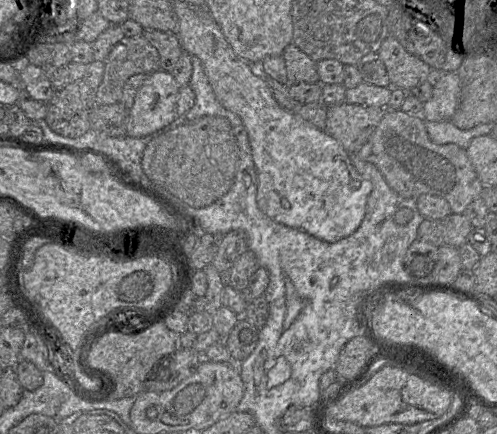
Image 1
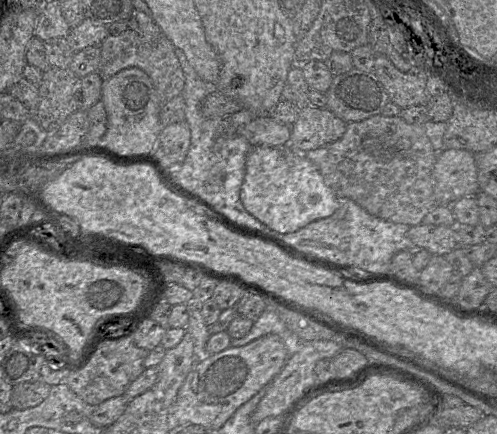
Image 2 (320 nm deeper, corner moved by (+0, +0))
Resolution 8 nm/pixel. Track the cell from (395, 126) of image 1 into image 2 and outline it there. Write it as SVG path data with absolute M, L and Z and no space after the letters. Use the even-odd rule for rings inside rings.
M375 115L360 122L347 123L344 135L337 141L304 154L320 170L325 182L338 198L349 198L370 214L394 223L415 226L436 205L433 169L436 152L423 125L411 125L400 116Z

